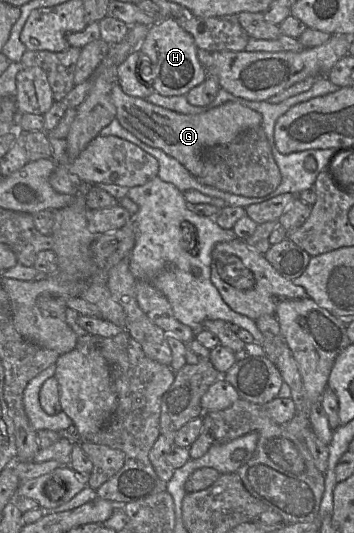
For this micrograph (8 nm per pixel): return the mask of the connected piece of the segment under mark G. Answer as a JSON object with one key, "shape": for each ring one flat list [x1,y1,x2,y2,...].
{"shape":[[119,84,113,86,111,98,116,108,115,119,125,130,146,145,158,148,179,161,195,178,203,171,206,150,228,144,241,133,261,126,262,122,261,114,235,102,226,102,204,113,186,115,129,96]]}

